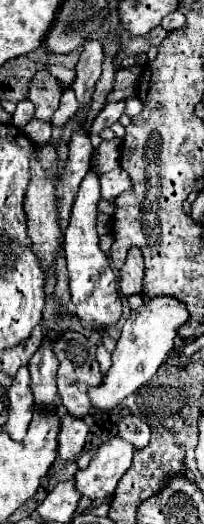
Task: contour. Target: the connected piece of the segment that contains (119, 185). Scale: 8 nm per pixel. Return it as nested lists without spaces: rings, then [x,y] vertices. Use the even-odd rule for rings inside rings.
[[[116,168],[106,174],[100,174],[100,186],[102,186],[102,198],[114,200],[118,194],[132,188],[132,180],[128,178],[128,174],[124,174],[122,168]]]

